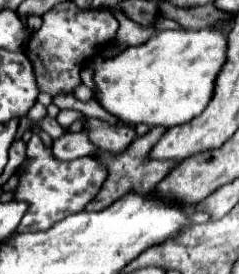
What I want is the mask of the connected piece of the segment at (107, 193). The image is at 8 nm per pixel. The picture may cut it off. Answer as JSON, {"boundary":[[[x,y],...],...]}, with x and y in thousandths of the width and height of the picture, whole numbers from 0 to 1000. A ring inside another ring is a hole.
{"boundary":[[[682,464],[632,471],[615,493],[573,500],[523,551],[498,551],[498,558],[423,551],[423,544],[397,558],[431,588],[431,602],[448,609],[448,653],[431,661],[423,697],[406,704],[406,719],[356,755],[356,770],[423,770],[423,763],[473,748],[490,726],[523,719],[531,704],[582,704],[582,712],[623,704],[699,639],[699,624],[715,624],[715,609],[741,602],[741,595],[590,595],[590,580],[607,580],[607,566],[640,536],[640,522],[657,522],[657,507],[674,500],[682,478],[690,478]]]}

